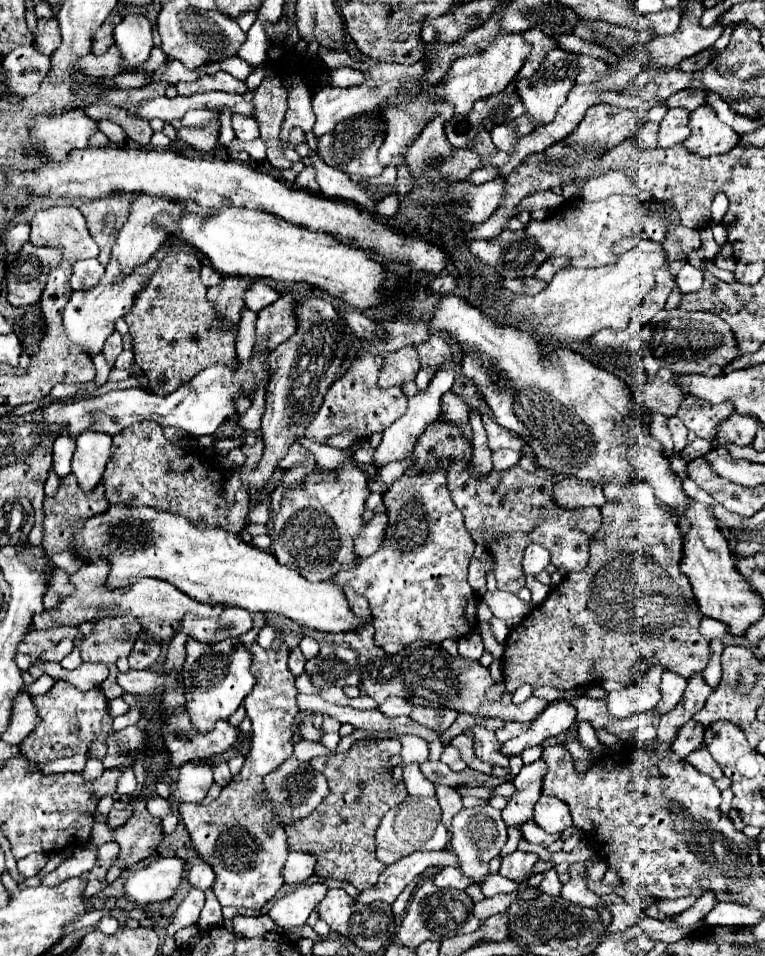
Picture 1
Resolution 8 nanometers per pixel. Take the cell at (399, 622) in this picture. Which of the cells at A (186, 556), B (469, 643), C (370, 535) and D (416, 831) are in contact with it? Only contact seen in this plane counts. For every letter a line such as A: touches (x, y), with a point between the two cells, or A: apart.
A: touches (336, 584)
B: touches (464, 635)
C: touches (383, 538)
D: apart

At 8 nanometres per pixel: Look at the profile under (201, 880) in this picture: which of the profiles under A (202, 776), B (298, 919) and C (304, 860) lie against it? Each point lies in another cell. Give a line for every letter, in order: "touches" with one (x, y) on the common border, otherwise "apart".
A: apart
B: apart
C: apart

